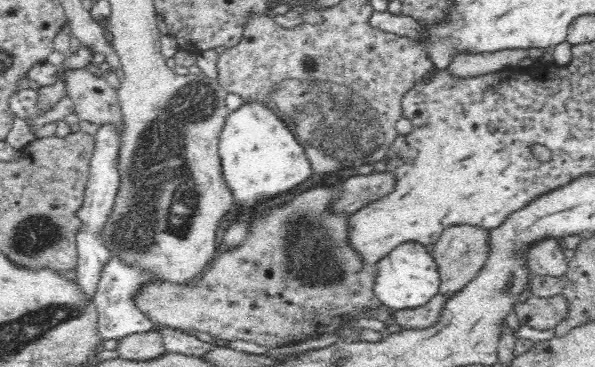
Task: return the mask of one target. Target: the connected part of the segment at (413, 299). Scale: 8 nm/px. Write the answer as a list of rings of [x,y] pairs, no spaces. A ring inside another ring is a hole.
[[[404,242],[391,254],[377,261],[374,268],[378,271],[374,292],[376,298],[386,307],[393,310],[414,309],[426,303],[430,303],[436,295],[440,294],[440,272],[438,264],[432,254],[428,252],[426,245],[418,242]]]

